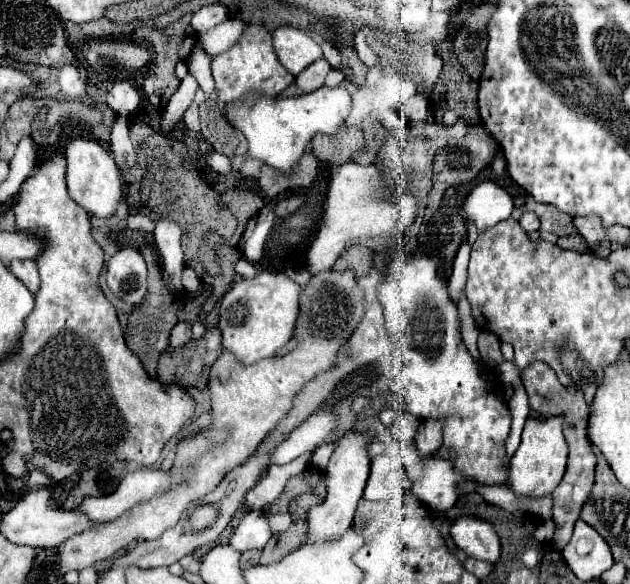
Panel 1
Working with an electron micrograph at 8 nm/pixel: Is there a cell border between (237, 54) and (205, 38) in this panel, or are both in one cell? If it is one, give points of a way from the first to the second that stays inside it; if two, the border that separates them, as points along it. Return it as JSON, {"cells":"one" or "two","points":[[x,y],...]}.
{"cells":"two","points":[[214,58],[226,49],[230,49],[232,45],[235,45],[240,40],[246,28],[245,22]]}

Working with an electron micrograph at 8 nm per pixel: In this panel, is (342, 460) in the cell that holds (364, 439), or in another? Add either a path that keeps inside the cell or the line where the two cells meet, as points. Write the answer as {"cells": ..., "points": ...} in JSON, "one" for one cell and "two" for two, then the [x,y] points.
{"cells":"one","points":[[352,449]]}

